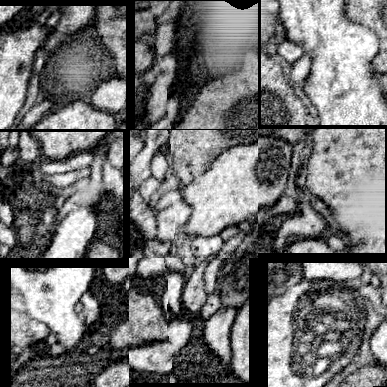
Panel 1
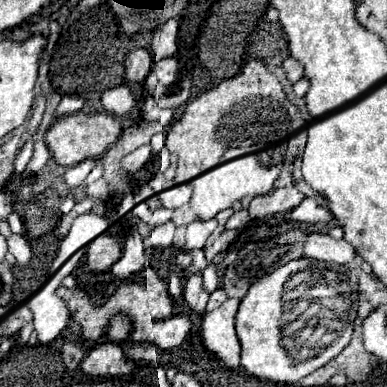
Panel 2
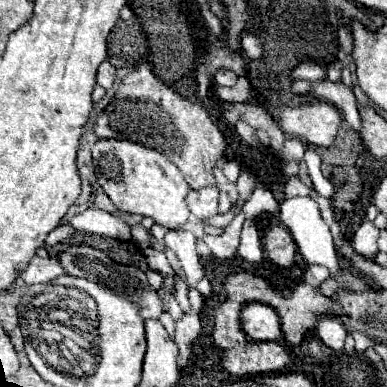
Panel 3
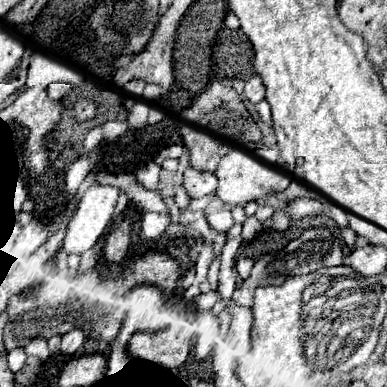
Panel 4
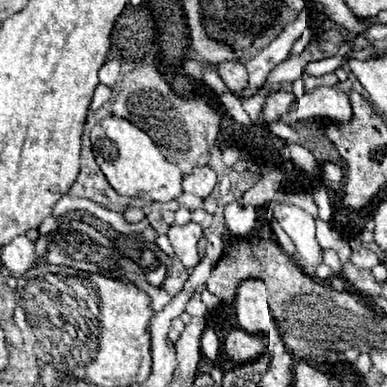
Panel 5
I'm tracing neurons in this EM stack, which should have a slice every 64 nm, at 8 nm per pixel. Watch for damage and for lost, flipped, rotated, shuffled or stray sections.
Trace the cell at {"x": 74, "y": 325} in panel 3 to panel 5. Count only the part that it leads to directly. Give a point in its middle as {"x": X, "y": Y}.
{"x": 98, "y": 327}

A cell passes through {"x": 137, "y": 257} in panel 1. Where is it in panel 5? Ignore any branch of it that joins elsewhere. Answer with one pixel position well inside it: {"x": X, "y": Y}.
{"x": 240, "y": 220}

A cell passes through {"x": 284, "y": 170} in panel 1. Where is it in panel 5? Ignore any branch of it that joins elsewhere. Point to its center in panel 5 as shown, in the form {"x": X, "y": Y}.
{"x": 134, "y": 166}

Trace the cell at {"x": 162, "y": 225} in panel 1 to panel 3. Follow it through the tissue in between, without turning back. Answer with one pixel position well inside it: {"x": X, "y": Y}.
{"x": 202, "y": 203}

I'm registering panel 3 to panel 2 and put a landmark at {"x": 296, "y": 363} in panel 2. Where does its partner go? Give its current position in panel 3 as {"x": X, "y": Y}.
{"x": 86, "y": 382}

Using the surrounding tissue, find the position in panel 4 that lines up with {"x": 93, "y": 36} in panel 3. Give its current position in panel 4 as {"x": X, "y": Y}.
{"x": 270, "y": 46}

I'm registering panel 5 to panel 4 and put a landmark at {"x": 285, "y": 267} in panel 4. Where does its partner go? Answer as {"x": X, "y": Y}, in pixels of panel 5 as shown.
{"x": 116, "y": 269}

